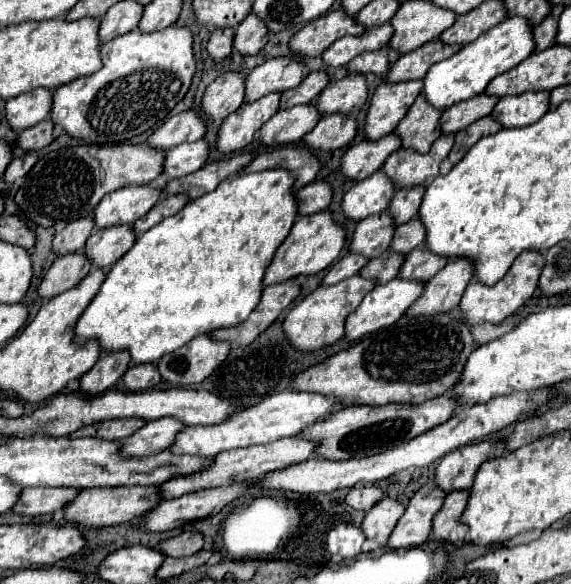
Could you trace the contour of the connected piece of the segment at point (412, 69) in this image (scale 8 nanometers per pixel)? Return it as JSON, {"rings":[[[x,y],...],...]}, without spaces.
{"rings":[[[429,41],[423,47],[405,53],[399,57],[399,61],[389,69],[387,73],[387,81],[389,83],[399,83],[399,81],[411,81],[411,79],[423,79],[429,71],[431,65],[455,55],[459,47],[451,47],[439,41]]]}

